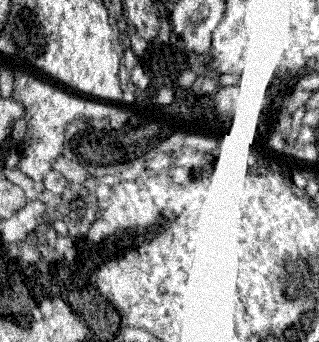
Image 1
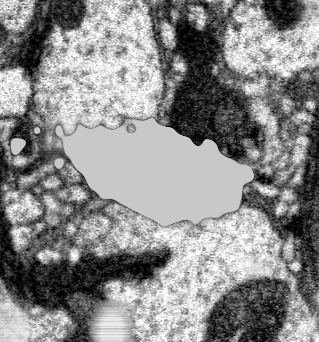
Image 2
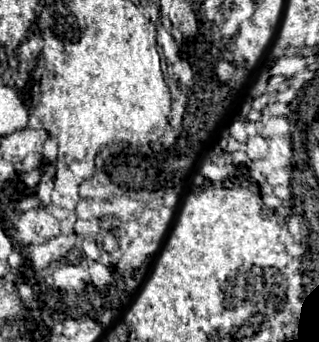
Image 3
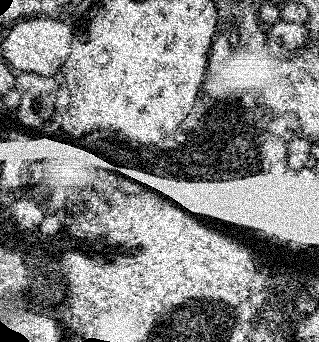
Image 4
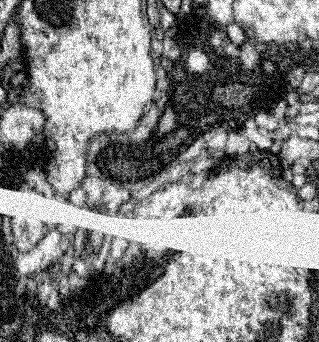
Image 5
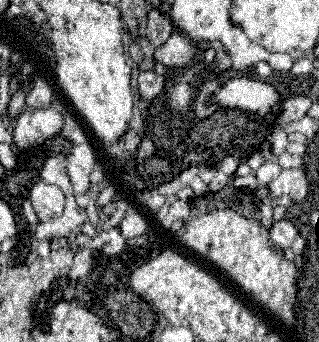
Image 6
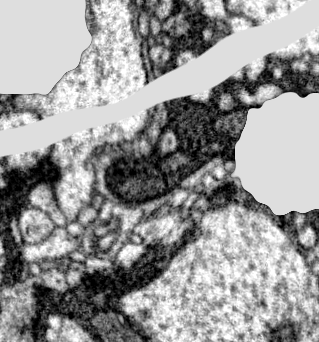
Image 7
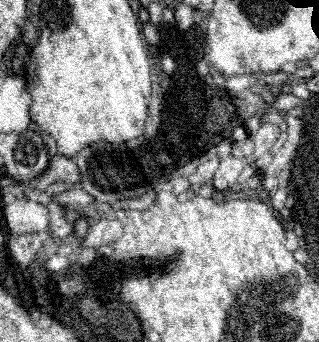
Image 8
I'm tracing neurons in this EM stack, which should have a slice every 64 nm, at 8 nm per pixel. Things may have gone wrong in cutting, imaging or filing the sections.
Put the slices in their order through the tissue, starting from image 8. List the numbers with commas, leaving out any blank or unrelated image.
8, 2, 4, 3, 1, 5, 7, 6

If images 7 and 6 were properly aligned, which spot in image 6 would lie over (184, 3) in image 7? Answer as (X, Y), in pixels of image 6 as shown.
(184, 26)

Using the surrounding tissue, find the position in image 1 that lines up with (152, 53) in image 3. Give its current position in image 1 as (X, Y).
(113, 56)

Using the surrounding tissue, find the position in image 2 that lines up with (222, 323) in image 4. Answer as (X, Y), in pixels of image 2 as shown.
(276, 299)

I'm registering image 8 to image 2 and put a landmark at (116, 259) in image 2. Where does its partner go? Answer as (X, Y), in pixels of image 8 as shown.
(134, 260)

